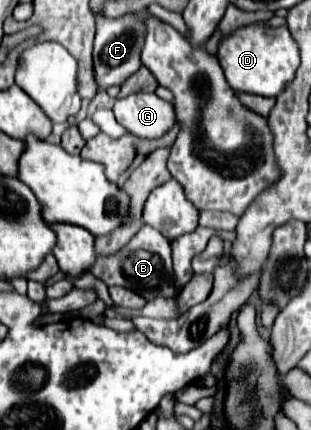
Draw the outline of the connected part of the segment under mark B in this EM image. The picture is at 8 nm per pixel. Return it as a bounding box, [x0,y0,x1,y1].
[90,225,178,301]

